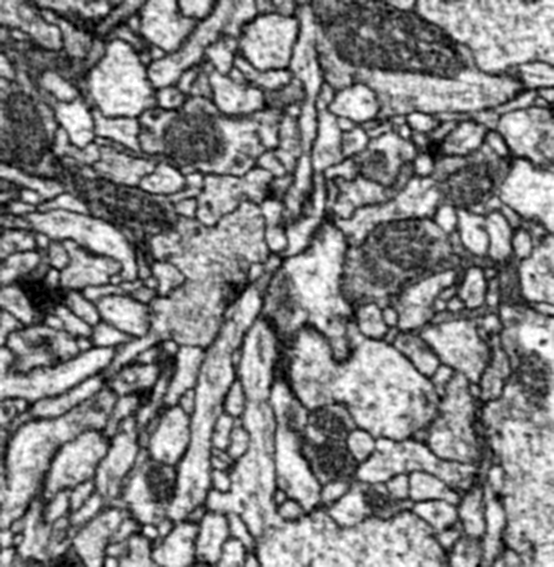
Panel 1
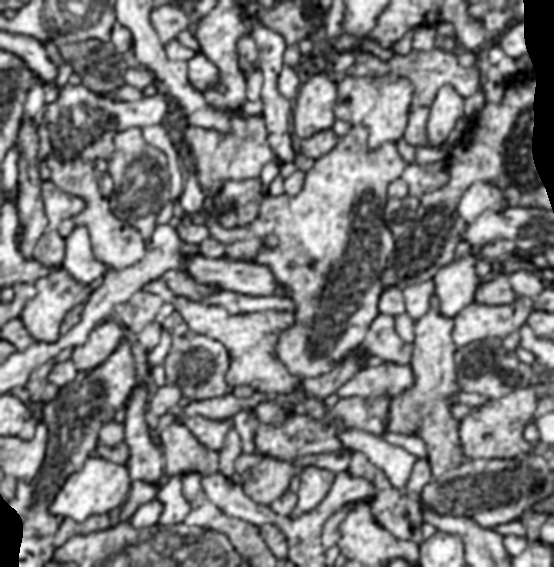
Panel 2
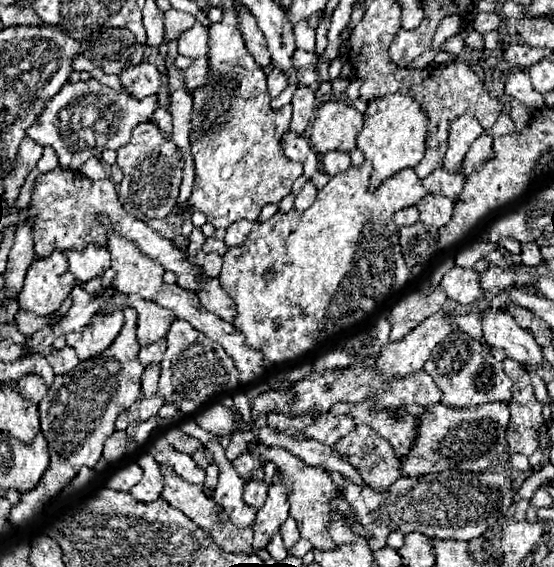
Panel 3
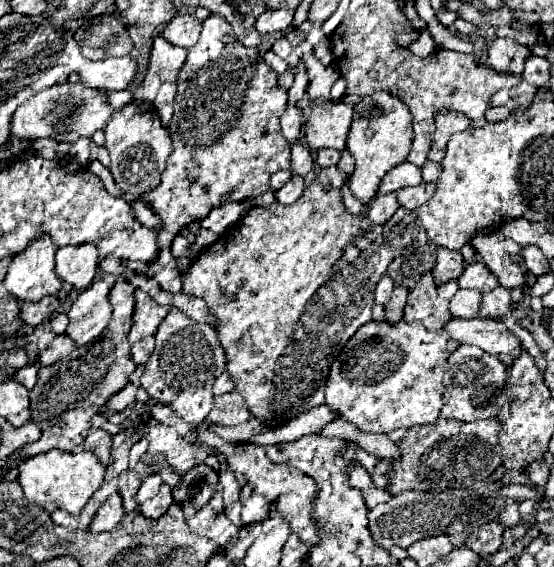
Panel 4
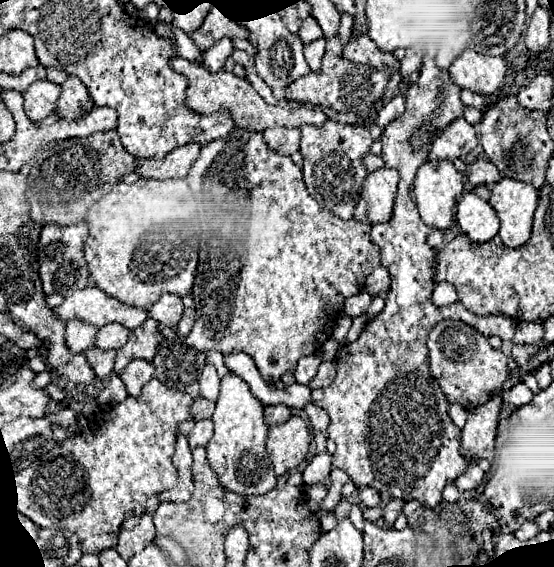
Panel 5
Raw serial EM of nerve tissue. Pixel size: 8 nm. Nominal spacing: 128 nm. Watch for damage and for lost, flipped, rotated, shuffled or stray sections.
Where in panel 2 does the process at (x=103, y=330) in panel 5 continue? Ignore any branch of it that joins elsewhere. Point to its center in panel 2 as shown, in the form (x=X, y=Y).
(x=498, y=292)

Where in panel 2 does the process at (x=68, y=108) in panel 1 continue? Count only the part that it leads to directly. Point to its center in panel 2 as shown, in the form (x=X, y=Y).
(x=175, y=508)

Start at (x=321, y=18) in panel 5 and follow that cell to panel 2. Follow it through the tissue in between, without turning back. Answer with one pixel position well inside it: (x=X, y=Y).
(x=145, y=463)

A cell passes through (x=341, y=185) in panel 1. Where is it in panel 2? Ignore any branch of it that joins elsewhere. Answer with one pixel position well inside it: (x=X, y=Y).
(x=188, y=229)

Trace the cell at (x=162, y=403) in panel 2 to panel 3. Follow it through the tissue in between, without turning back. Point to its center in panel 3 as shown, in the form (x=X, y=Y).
(x=149, y=407)

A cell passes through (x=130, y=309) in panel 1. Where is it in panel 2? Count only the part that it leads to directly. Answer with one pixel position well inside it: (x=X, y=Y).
(x=316, y=482)

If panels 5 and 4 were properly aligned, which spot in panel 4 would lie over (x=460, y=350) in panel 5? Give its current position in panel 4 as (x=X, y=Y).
(x=132, y=153)

